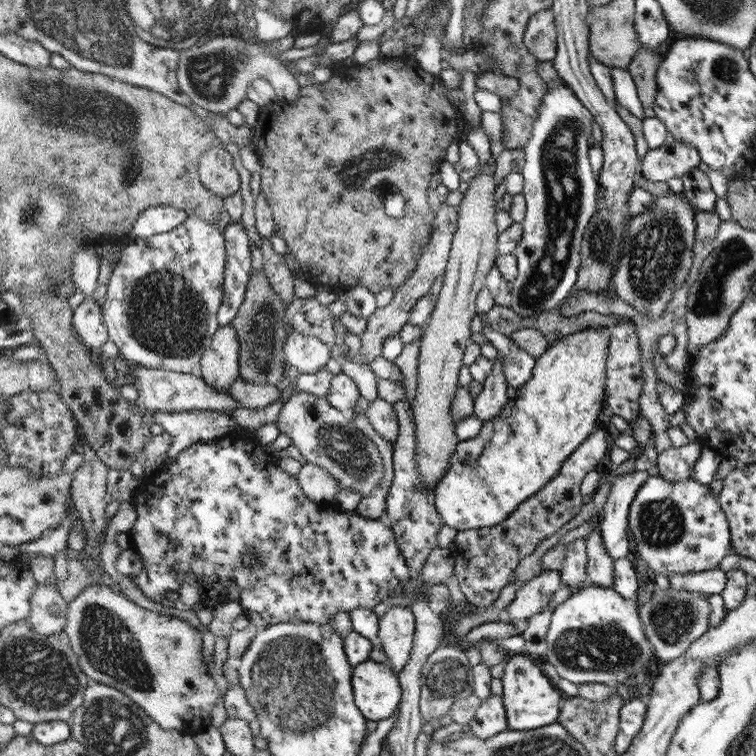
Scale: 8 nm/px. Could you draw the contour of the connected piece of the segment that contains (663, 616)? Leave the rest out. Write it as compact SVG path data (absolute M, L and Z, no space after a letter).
M672 586L664 589L654 588L650 600L644 602L638 612L647 640L652 642L656 657L663 664L684 655L688 648L711 628L709 618L712 607L708 595L698 591Z

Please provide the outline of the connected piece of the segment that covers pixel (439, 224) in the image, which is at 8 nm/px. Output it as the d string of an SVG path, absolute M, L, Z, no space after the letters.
M442 204L440 210L435 218L433 232L430 238L430 244L426 250L421 254L416 270L400 288L395 291L394 298L385 307L377 308L370 317L367 318L367 329L362 334L361 348L356 359L363 365L368 365L374 357L381 356L381 348L383 340L389 336L396 336L402 330L402 327L408 323L408 315L416 301L420 300L422 296L428 296L431 286L436 279L443 276L445 271L449 254L451 251L451 244L454 238L454 232L458 230L458 207L448 207Z

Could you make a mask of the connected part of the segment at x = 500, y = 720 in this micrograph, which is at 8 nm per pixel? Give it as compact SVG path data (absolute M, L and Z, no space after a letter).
M490 696L482 702L469 722L470 732L481 738L496 736L508 730L504 699Z

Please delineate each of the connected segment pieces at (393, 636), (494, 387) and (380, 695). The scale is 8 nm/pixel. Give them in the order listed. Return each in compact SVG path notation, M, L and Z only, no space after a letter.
M393 606L379 618L377 643L395 671L402 671L413 654L417 618L408 607Z
M497 353L497 357L493 360L490 376L482 384L482 391L474 399L473 411L478 420L486 423L500 415L502 407L509 400L508 395L506 395L508 380L500 353Z
M367 661L353 671L356 706L367 720L384 720L396 713L400 703L400 684L396 674L384 663Z

